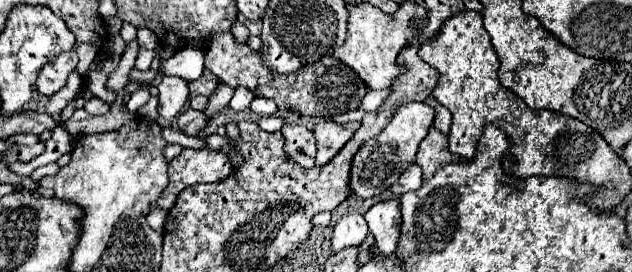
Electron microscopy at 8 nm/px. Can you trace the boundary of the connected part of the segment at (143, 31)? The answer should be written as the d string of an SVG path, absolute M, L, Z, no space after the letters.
M138 28L138 42L142 48L148 48L148 50L154 50L158 46L158 38L148 28Z

